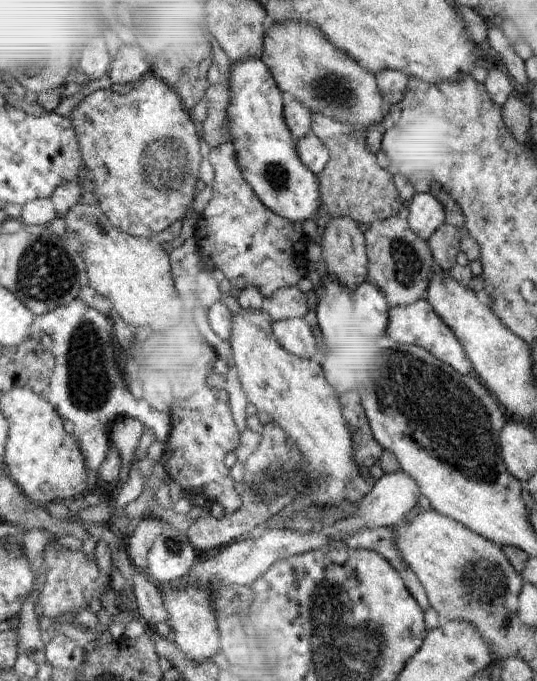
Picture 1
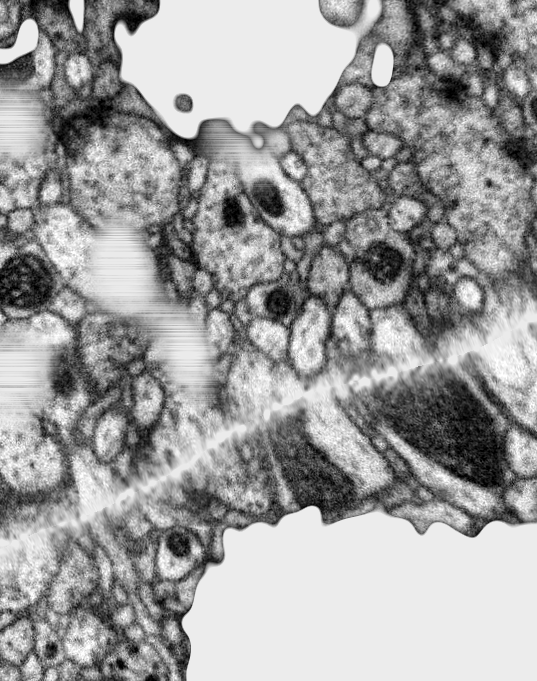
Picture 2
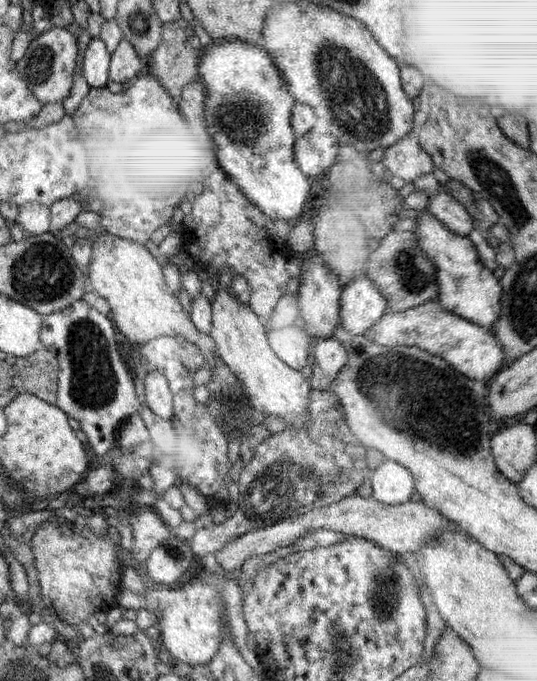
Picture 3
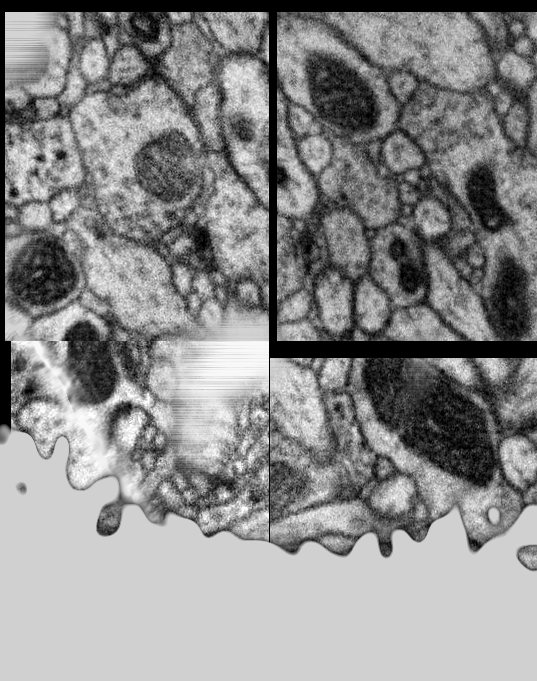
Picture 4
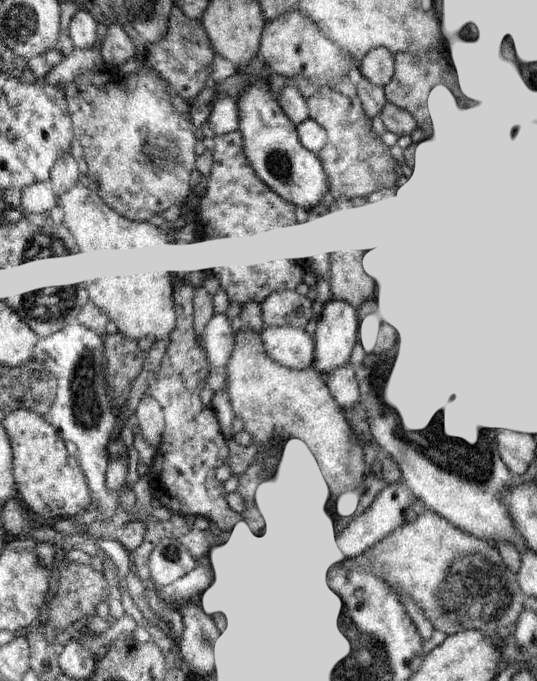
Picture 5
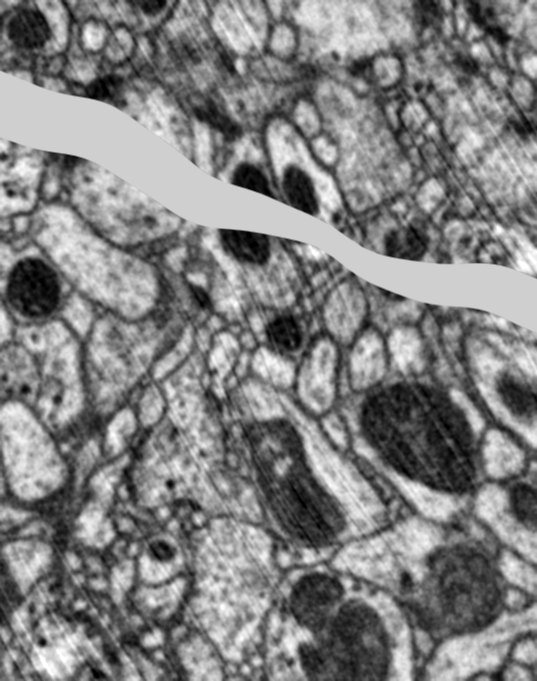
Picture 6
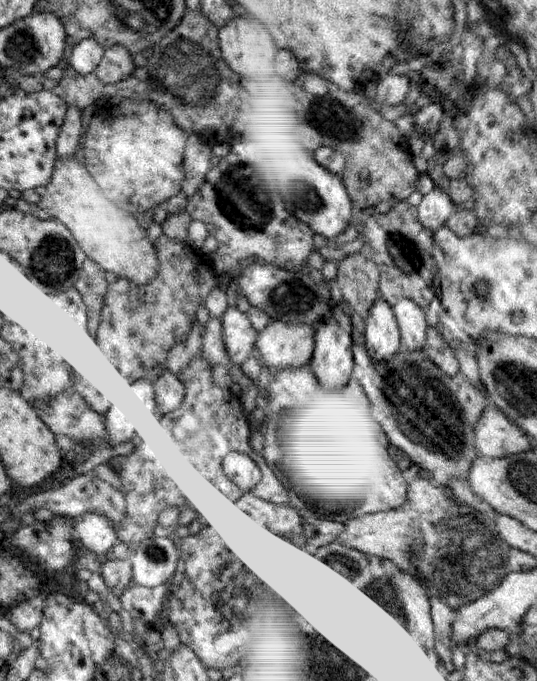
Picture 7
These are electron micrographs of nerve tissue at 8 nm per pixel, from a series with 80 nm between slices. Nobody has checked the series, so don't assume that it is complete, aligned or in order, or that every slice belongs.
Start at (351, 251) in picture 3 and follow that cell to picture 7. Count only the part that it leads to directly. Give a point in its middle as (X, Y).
(359, 281)

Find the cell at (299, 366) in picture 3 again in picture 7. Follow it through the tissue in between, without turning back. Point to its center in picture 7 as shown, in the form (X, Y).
(281, 344)

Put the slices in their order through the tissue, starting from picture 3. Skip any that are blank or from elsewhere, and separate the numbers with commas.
3, 4, 1, 5, 2, 6, 7

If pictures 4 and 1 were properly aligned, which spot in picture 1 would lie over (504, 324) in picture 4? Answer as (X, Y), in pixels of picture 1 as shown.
(502, 321)

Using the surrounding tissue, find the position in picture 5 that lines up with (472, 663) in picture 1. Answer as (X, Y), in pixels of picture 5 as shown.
(474, 679)

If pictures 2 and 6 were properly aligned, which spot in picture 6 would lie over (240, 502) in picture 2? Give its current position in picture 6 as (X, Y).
(223, 513)

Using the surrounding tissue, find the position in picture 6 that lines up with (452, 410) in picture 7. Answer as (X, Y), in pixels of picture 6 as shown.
(444, 428)

